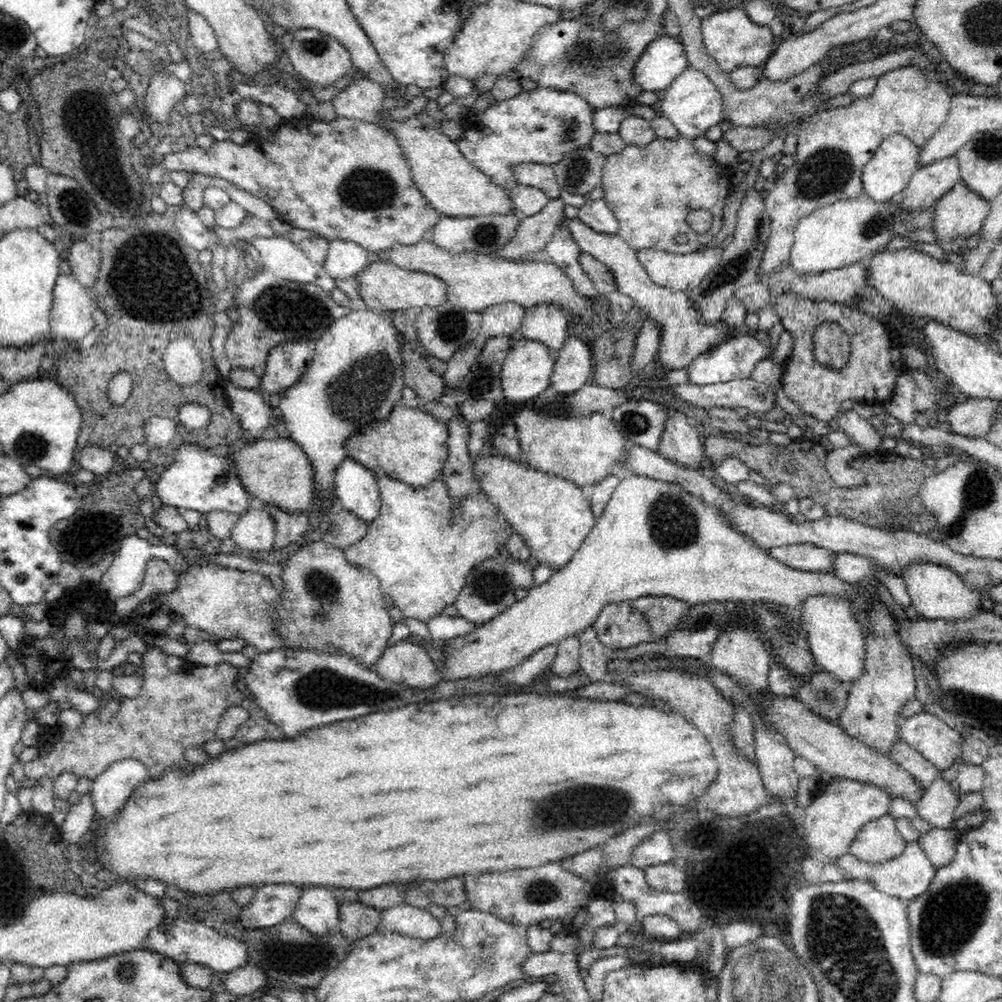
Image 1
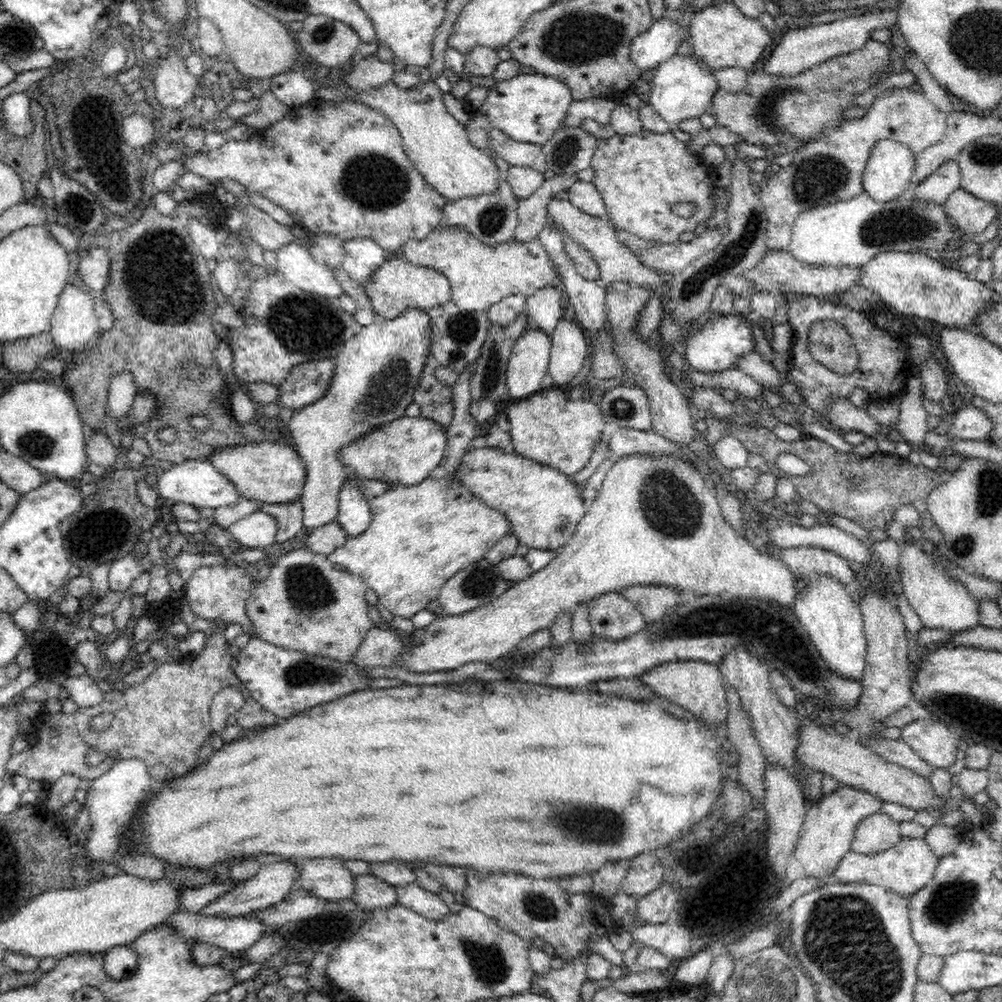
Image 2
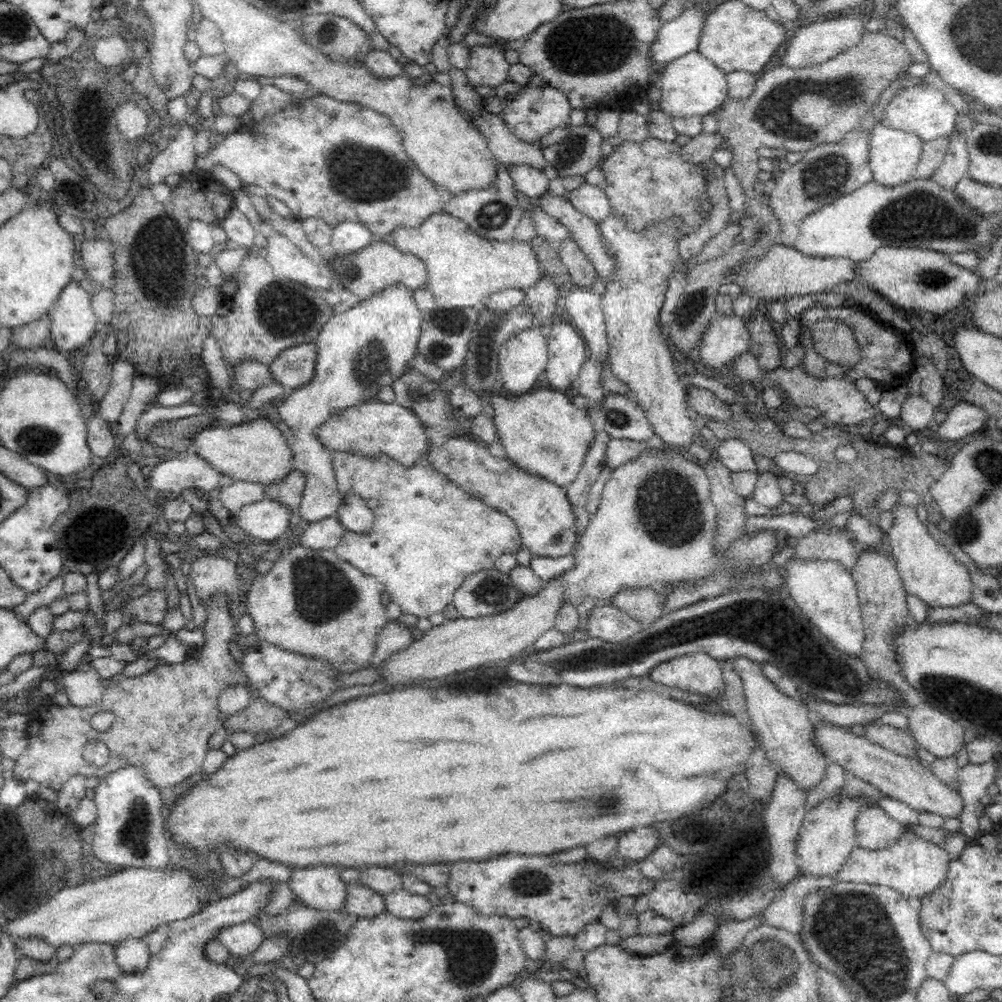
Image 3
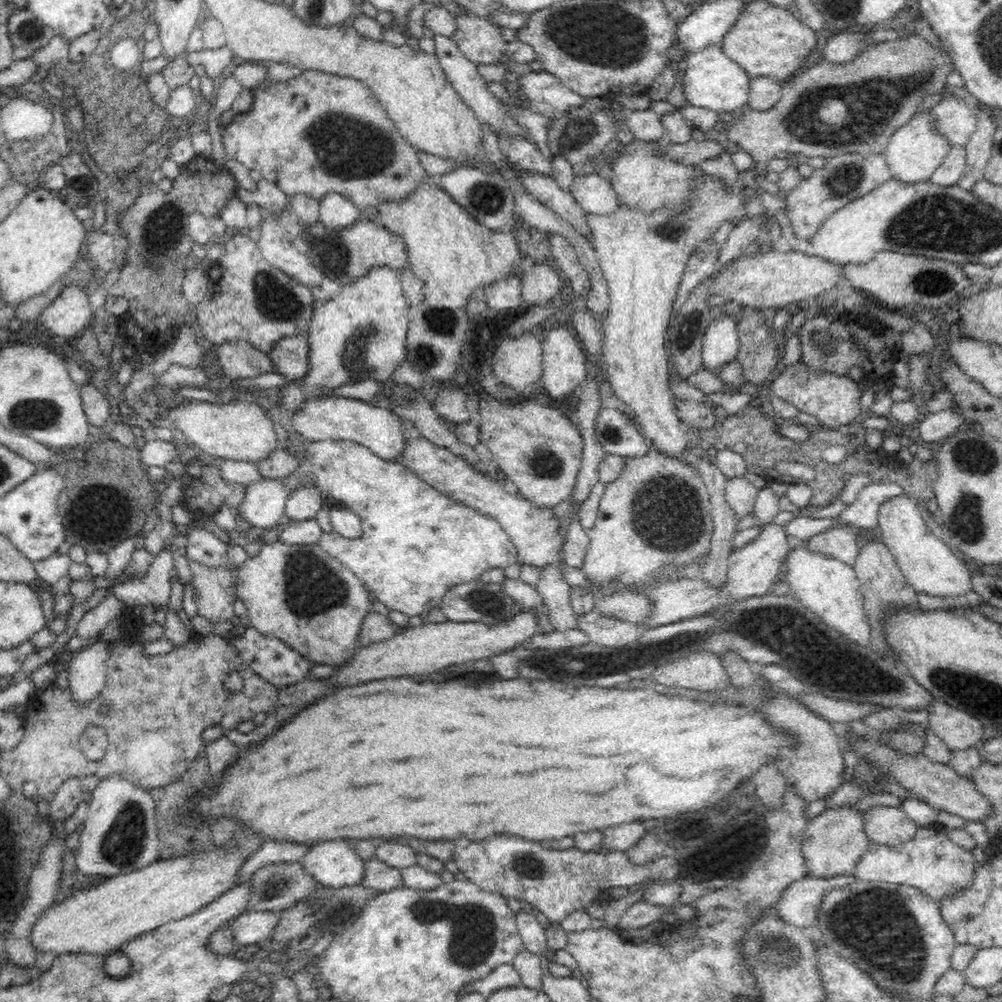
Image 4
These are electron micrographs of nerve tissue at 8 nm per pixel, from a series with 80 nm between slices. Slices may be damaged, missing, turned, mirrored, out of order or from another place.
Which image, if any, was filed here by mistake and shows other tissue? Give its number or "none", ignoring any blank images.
none

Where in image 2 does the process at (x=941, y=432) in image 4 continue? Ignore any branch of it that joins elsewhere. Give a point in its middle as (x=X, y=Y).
(x=972, y=423)

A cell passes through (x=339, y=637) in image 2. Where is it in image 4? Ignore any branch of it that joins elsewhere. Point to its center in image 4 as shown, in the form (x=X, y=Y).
(x=314, y=603)

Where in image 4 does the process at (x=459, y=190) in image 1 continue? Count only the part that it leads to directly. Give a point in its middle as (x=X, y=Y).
(x=427, y=112)

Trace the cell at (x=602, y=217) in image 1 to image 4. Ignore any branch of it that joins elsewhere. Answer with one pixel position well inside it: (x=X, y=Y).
(x=595, y=196)

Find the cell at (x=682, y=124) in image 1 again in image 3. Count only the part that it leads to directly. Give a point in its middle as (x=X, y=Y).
(x=692, y=87)

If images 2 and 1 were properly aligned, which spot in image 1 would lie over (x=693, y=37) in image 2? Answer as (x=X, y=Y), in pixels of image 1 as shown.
(x=708, y=43)

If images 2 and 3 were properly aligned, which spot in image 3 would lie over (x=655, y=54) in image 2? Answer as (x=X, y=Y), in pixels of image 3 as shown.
(x=660, y=59)

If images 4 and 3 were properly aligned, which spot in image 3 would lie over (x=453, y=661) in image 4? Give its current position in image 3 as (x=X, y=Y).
(x=463, y=664)

